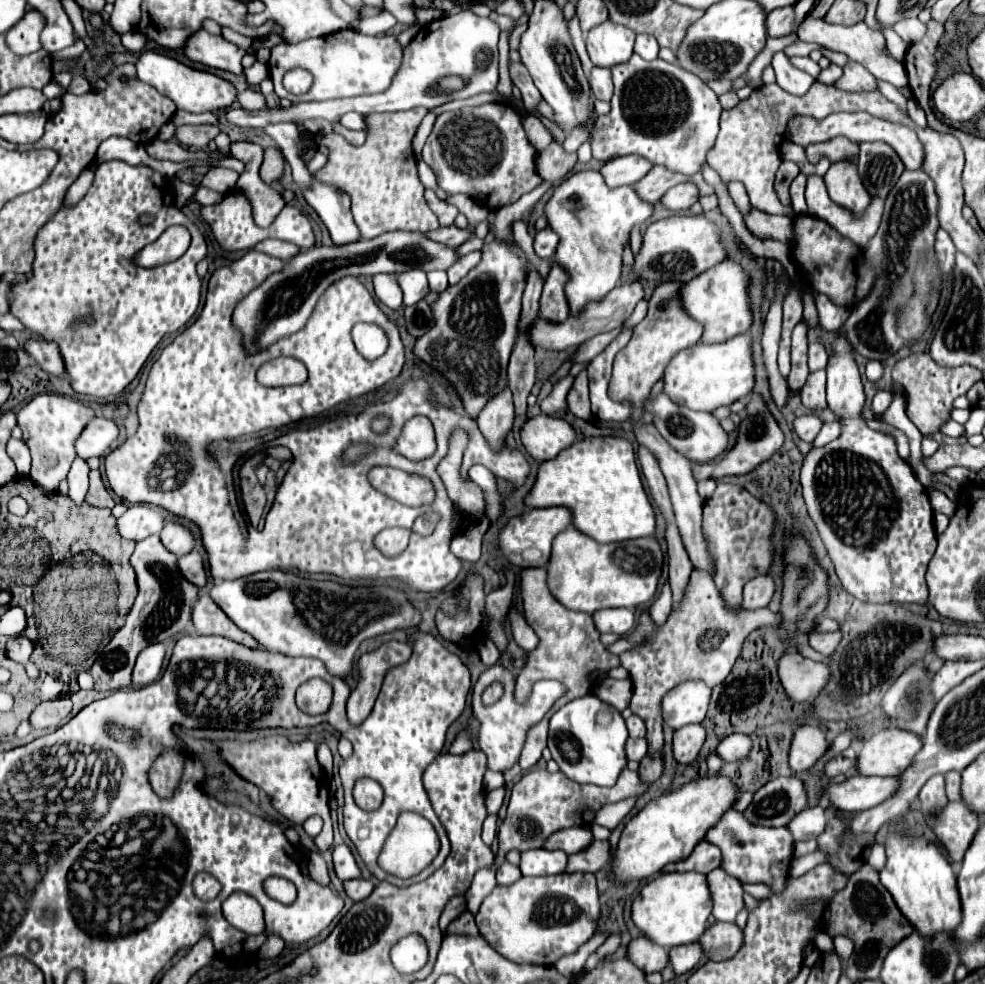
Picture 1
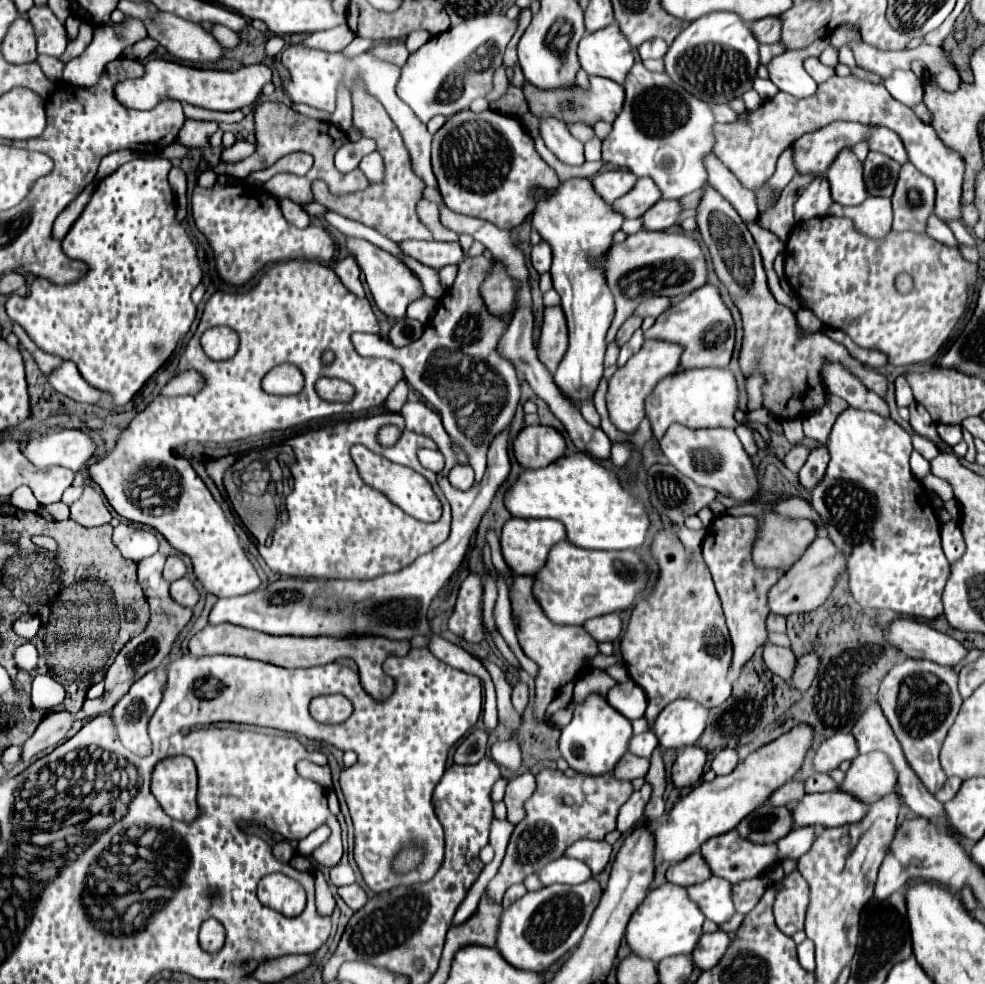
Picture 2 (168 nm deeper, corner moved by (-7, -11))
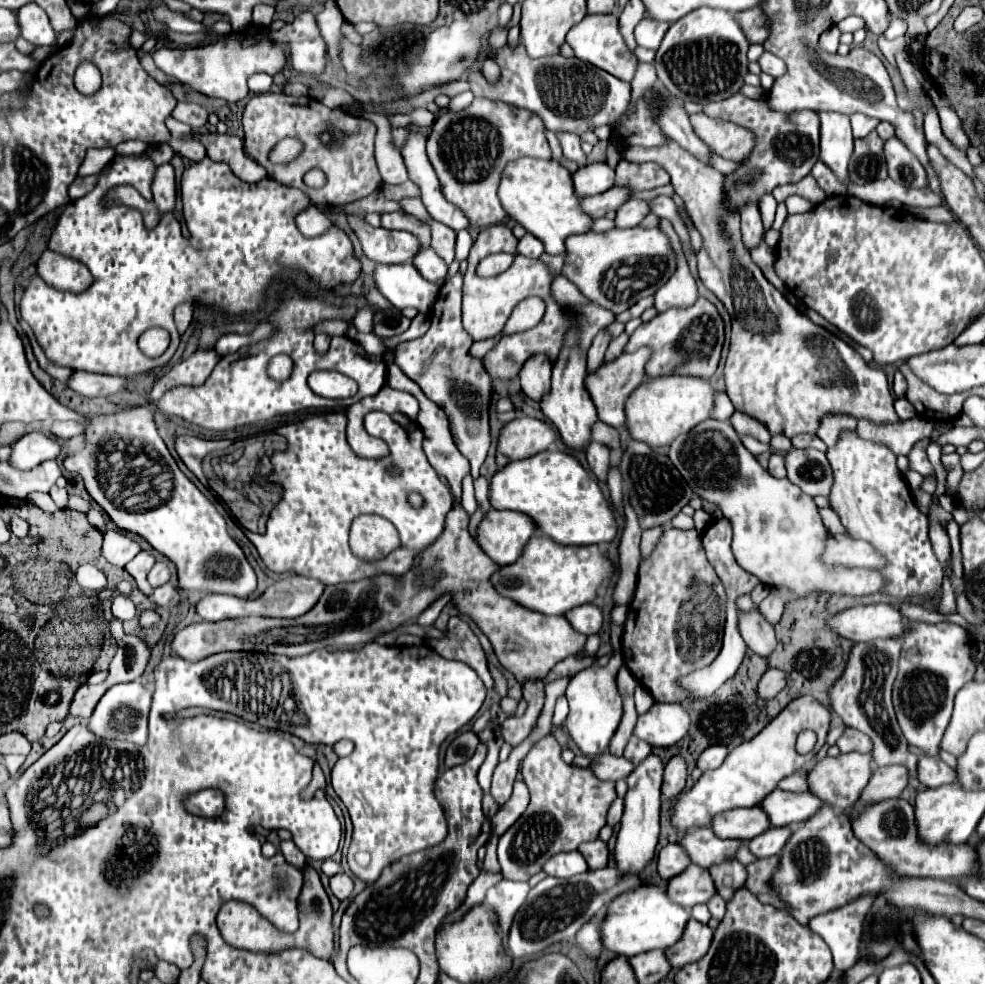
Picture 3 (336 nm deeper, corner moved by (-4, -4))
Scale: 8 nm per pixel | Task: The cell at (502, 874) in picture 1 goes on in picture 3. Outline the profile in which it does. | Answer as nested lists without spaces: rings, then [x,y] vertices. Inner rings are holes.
[[[502,879],[498,885],[494,885],[486,893],[486,903],[498,915],[498,931],[500,931],[502,939],[506,939],[516,911],[526,901],[528,889],[530,889],[528,883],[516,883],[516,881]]]

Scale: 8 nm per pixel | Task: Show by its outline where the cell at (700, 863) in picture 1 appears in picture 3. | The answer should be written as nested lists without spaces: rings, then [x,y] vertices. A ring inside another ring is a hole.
[[[674,843],[674,845],[666,845],[660,853],[658,853],[658,873],[662,879],[672,879],[676,875],[680,875],[684,869],[688,869],[692,861],[688,859],[686,851],[682,849],[682,845]]]

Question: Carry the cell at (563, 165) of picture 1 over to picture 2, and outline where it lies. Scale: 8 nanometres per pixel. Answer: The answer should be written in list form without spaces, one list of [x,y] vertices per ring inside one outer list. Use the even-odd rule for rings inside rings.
[[[555,118],[541,120],[541,138],[545,140],[547,148],[565,164],[581,166],[583,158],[583,144],[571,136],[567,126]]]

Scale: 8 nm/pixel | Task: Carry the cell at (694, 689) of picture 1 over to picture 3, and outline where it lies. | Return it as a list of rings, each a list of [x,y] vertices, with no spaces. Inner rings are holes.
[[[654,703],[648,713],[638,717],[634,733],[654,747],[670,747],[688,735],[688,727],[690,727],[690,715],[680,703]]]

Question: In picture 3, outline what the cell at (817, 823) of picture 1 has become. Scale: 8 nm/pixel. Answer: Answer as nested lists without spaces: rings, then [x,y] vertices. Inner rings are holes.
[[[770,827],[770,831],[758,835],[750,841],[750,851],[758,859],[778,855],[784,849],[784,843],[788,843],[788,835],[792,835],[790,827]]]

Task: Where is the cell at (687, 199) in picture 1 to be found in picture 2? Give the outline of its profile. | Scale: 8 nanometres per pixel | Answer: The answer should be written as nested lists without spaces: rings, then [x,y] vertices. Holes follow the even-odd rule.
[[[659,200],[655,206],[651,206],[643,216],[643,228],[645,230],[667,230],[675,224],[681,208],[677,200]]]

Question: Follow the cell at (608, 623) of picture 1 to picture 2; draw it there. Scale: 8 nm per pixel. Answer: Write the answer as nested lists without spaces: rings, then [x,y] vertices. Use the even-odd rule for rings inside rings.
[[[607,614],[599,618],[591,618],[583,624],[583,628],[597,640],[597,642],[613,642],[621,636],[623,624],[619,614]]]

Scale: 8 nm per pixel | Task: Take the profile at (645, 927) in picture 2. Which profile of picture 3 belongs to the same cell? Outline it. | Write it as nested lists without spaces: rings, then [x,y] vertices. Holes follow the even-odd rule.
[[[644,883],[636,889],[630,889],[622,895],[618,895],[608,905],[608,915],[602,925],[602,941],[604,947],[626,957],[634,957],[638,953],[646,953],[652,949],[668,949],[676,945],[684,933],[684,927],[688,923],[690,911],[676,905],[668,897],[666,885],[656,883]]]

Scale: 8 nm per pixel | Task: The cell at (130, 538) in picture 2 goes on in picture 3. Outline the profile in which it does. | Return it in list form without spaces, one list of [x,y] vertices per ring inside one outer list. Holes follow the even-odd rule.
[[[114,523],[106,525],[106,533],[104,533],[104,547],[102,553],[104,557],[118,567],[126,567],[126,563],[130,559],[134,559],[136,553],[140,553],[142,547],[140,543],[126,531],[120,531],[120,527],[116,527]]]

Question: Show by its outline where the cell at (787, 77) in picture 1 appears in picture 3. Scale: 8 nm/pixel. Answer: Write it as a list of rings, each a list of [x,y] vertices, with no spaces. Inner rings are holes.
[[[764,51],[764,55],[758,59],[758,63],[760,63],[762,71],[768,73],[768,75],[772,75],[774,79],[786,73],[786,63],[780,57],[776,57],[776,55],[768,53],[768,51]]]

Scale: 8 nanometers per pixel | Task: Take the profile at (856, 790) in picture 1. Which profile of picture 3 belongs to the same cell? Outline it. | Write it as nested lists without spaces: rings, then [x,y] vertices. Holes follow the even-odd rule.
[[[774,789],[760,807],[768,813],[768,819],[772,827],[782,827],[782,825],[792,825],[810,819],[824,807],[824,801],[812,795],[810,791],[804,793],[792,793],[792,791],[782,791]]]

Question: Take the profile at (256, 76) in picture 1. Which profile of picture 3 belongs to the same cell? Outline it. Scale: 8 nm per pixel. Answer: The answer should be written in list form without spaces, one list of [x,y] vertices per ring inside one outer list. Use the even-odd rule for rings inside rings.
[[[224,39],[216,41],[206,47],[196,47],[196,49],[158,49],[152,51],[152,59],[158,69],[164,73],[178,77],[184,85],[192,87],[194,91],[212,97],[212,99],[224,99],[228,103],[236,103],[248,95],[248,77],[254,73],[268,73],[276,75],[284,63],[284,51],[278,49],[272,41],[264,39],[254,47],[242,47],[240,41],[236,39]]]

